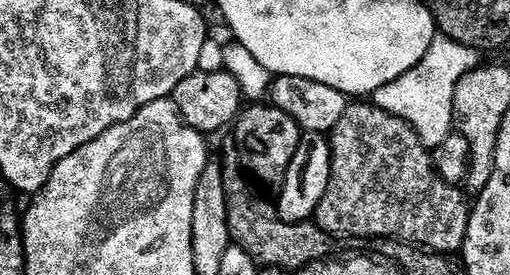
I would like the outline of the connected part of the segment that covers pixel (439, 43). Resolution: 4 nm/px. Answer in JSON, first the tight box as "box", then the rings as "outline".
{"box":[371,33,481,150],"outline":[[[437,33],[432,52],[423,57],[419,68],[405,75],[402,84],[376,89],[371,95],[371,103],[412,124],[424,146],[435,150],[453,133],[455,118],[453,116],[454,96],[457,84],[464,75],[477,69],[481,62],[479,53],[464,45],[450,40],[445,34]]]}

